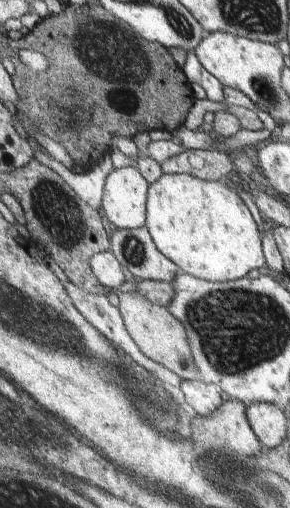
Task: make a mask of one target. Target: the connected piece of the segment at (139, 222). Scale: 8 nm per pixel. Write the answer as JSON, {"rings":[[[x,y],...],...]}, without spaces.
{"rings":[[[135,165],[114,169],[106,180],[102,204],[111,226],[133,230],[147,225],[149,185]]]}

